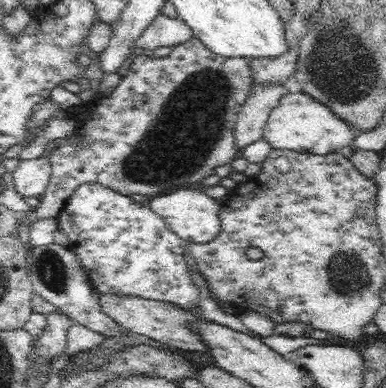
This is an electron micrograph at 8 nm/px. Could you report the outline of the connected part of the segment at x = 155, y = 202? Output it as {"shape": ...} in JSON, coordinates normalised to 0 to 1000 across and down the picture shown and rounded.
{"shape":[[[459,490],[443,500],[399,505],[389,515],[389,541],[402,546],[464,613],[490,626],[547,624],[570,598],[567,518],[513,490]]]}

